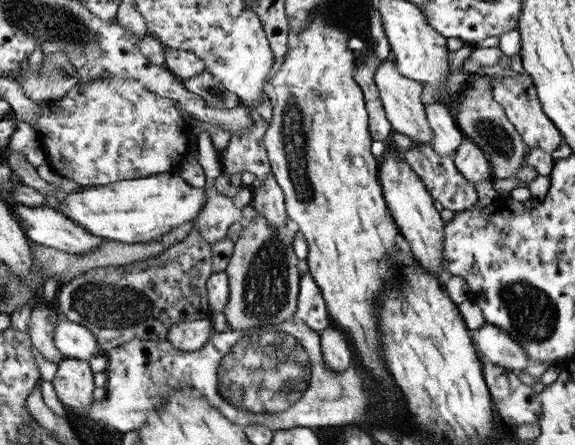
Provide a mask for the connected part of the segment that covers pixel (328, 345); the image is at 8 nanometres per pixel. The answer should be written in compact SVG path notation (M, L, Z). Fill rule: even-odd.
M330 326L320 332L321 353L325 363L333 371L345 371L351 365L353 349L351 349L350 339L341 330Z

